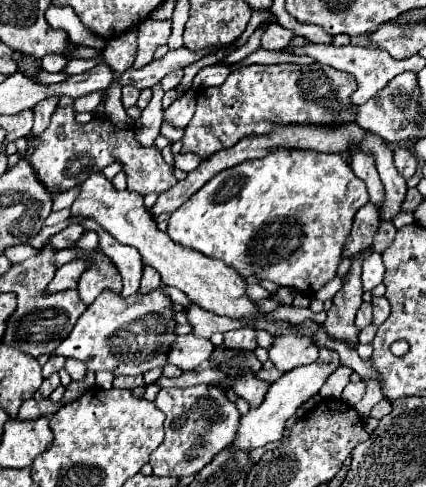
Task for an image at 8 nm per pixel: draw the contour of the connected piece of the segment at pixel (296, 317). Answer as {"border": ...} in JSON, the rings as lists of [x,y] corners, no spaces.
{"border":[[[279,305],[275,311],[271,313],[265,313],[265,319],[269,323],[275,323],[275,321],[287,321],[287,323],[301,323],[305,319],[313,319],[317,323],[323,323],[325,321],[325,311],[323,313],[313,313],[311,309],[305,309],[305,307],[295,307],[295,305]]]}

